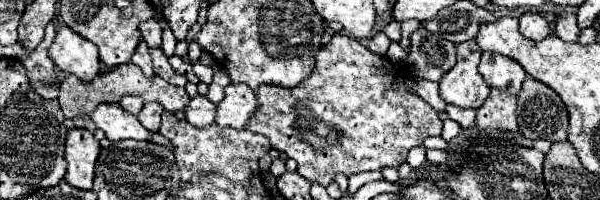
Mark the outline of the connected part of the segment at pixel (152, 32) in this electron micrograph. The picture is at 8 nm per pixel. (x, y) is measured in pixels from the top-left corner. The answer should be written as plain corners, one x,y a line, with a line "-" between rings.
147,19
139,25
139,31
149,47
161,47
161,25
155,19

